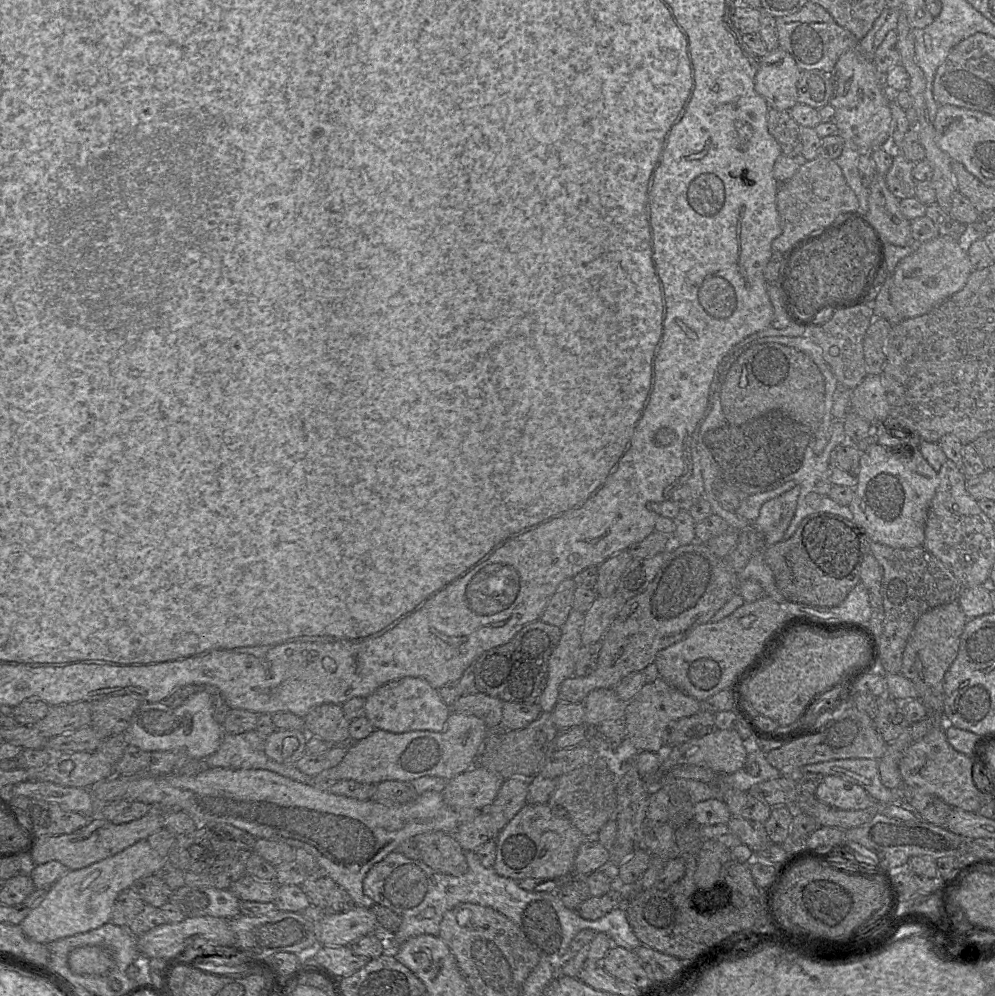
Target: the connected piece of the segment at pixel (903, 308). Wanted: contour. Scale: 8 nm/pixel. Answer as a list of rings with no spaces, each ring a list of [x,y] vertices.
[[[938,235],[917,243],[914,251],[896,265],[890,287],[891,302],[904,319],[924,315],[960,291],[972,271],[967,252],[955,239]]]

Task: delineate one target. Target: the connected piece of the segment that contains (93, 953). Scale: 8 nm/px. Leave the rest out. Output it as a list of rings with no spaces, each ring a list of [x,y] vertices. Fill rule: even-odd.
[[[99,946],[75,948],[68,962],[71,972],[77,975],[102,975],[113,968],[112,952]]]

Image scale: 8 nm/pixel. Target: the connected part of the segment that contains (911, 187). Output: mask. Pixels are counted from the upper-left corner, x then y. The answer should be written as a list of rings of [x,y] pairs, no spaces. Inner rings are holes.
[[[900,151],[894,152],[892,165],[884,175],[886,185],[898,199],[915,197],[916,180],[912,175],[915,163],[906,159]]]

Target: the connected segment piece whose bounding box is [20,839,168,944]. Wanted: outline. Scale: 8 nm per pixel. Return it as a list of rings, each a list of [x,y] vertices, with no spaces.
[[[144,839],[87,867],[69,870],[49,888],[44,900],[20,926],[28,938],[42,944],[97,929],[111,921],[113,906],[123,890],[142,877],[154,875],[166,862],[167,857],[159,855]]]

